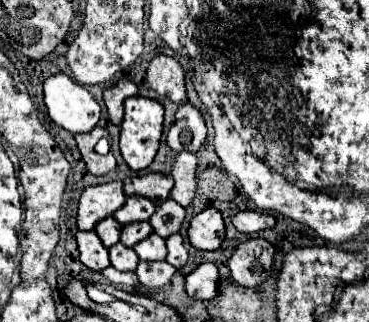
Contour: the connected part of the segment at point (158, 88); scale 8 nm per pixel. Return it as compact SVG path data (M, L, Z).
M159 54L149 62L147 82L157 94L161 94L173 102L183 102L187 96L185 72L183 72L181 64L167 54Z

